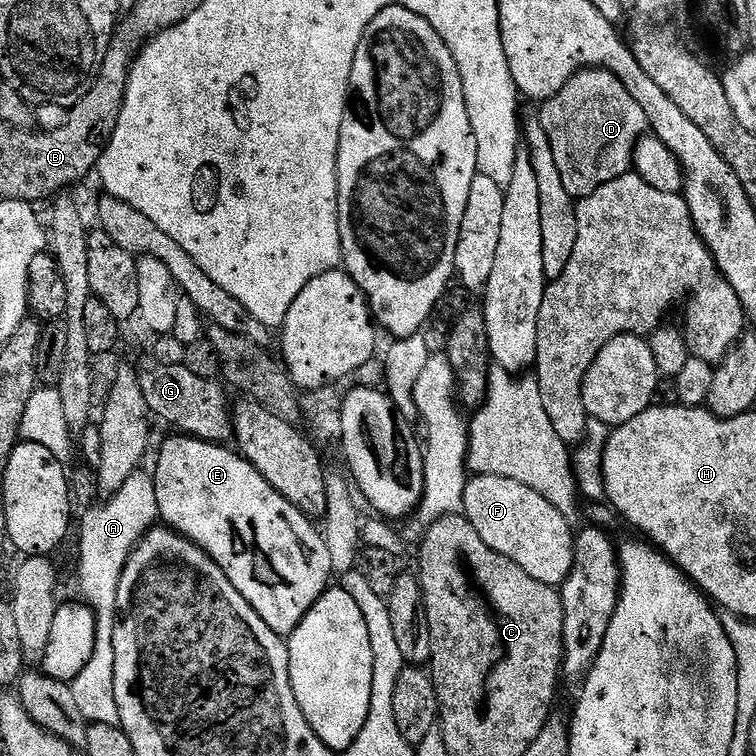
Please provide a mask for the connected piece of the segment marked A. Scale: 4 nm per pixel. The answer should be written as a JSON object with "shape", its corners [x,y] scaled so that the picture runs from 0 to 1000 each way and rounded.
{"shape":[[[183,622],[153,651],[142,657],[139,667],[122,672],[106,693],[106,783],[110,798],[127,811],[127,848],[124,865],[108,892],[93,901],[98,930],[108,939],[116,958],[155,960],[159,956],[156,929],[151,923],[151,833],[153,832],[153,787],[161,754],[187,712],[212,688],[206,638],[190,622]]]}

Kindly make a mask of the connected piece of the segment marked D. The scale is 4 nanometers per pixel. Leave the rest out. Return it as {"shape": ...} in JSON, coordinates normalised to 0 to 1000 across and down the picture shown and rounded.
{"shape":[[[771,90],[713,143],[712,155],[728,185],[734,218],[750,255],[762,267],[786,257],[791,246],[837,226],[841,189],[858,173],[854,146],[833,130],[833,119],[803,90]]]}

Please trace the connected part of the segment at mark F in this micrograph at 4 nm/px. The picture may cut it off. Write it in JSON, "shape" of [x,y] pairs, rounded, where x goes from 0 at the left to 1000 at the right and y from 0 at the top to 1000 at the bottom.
{"shape":[[[626,628],[615,643],[612,681],[618,683],[627,701],[632,701],[638,717],[643,717],[648,728],[659,728],[659,733],[675,738],[675,743],[685,743],[685,749],[690,749],[701,765],[741,775],[754,759],[762,721],[758,694],[717,653],[712,653],[712,648],[683,638],[680,632]]]}

